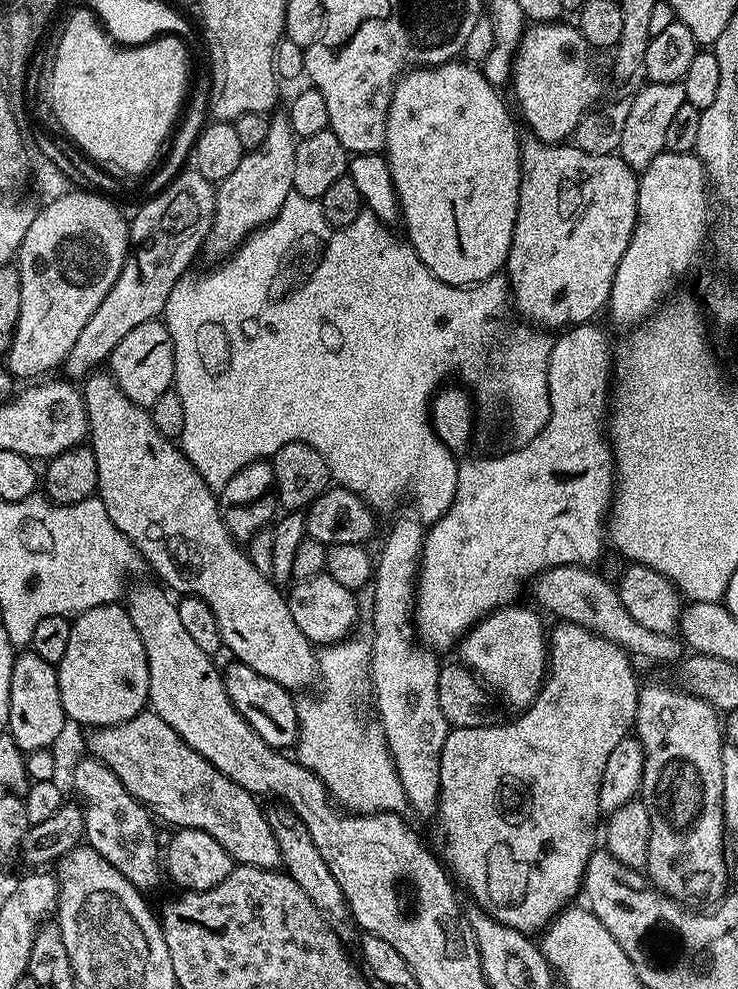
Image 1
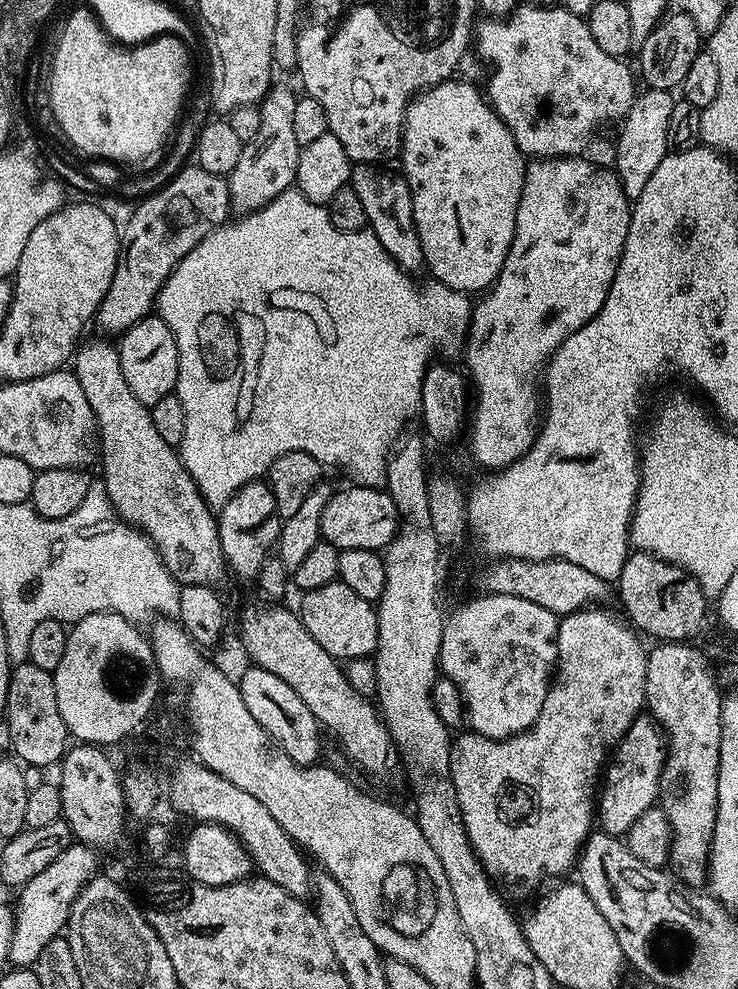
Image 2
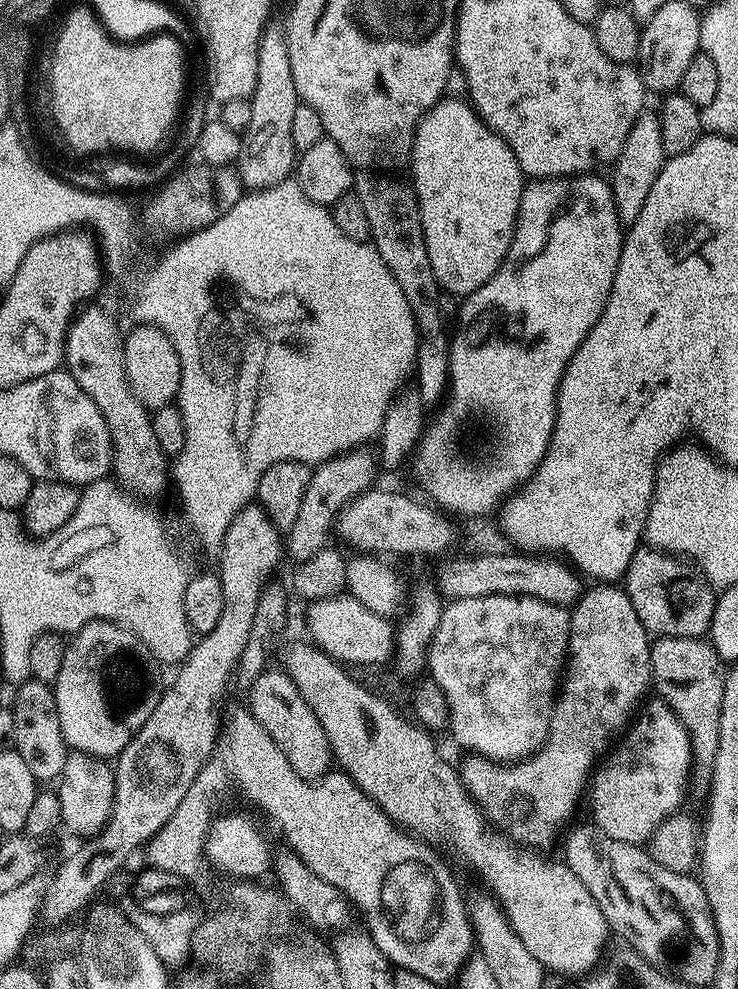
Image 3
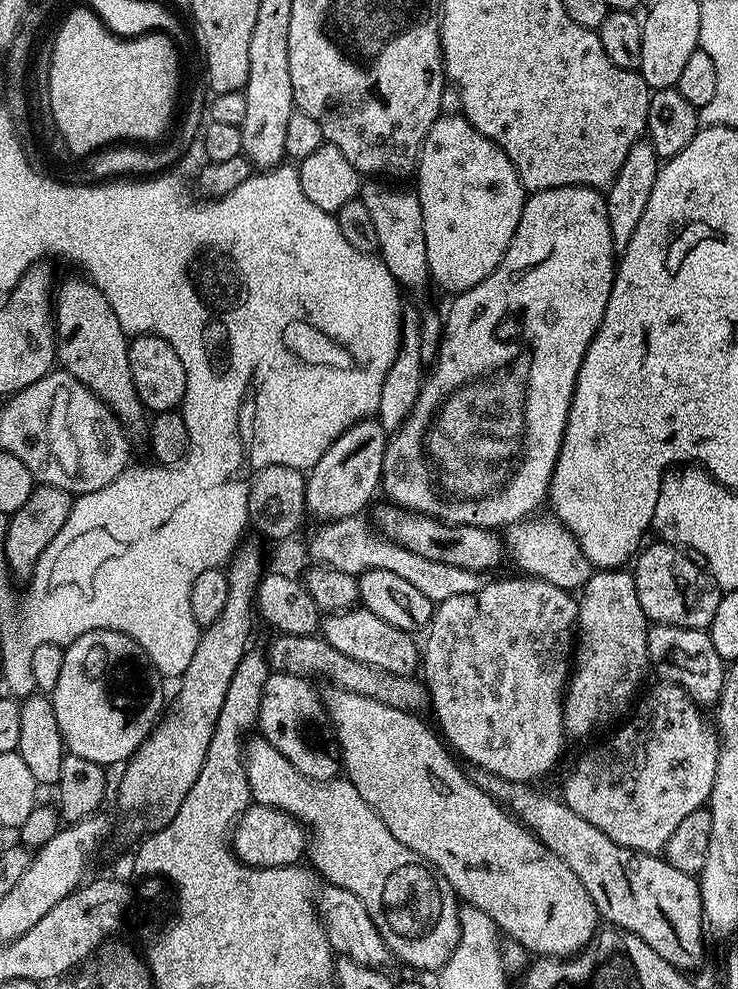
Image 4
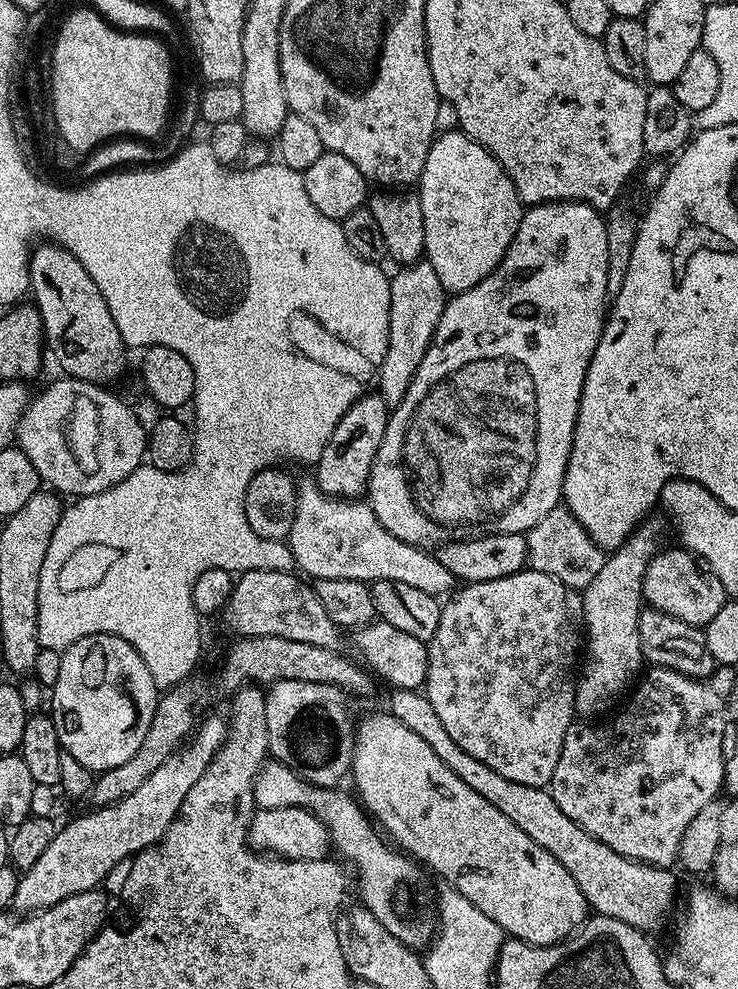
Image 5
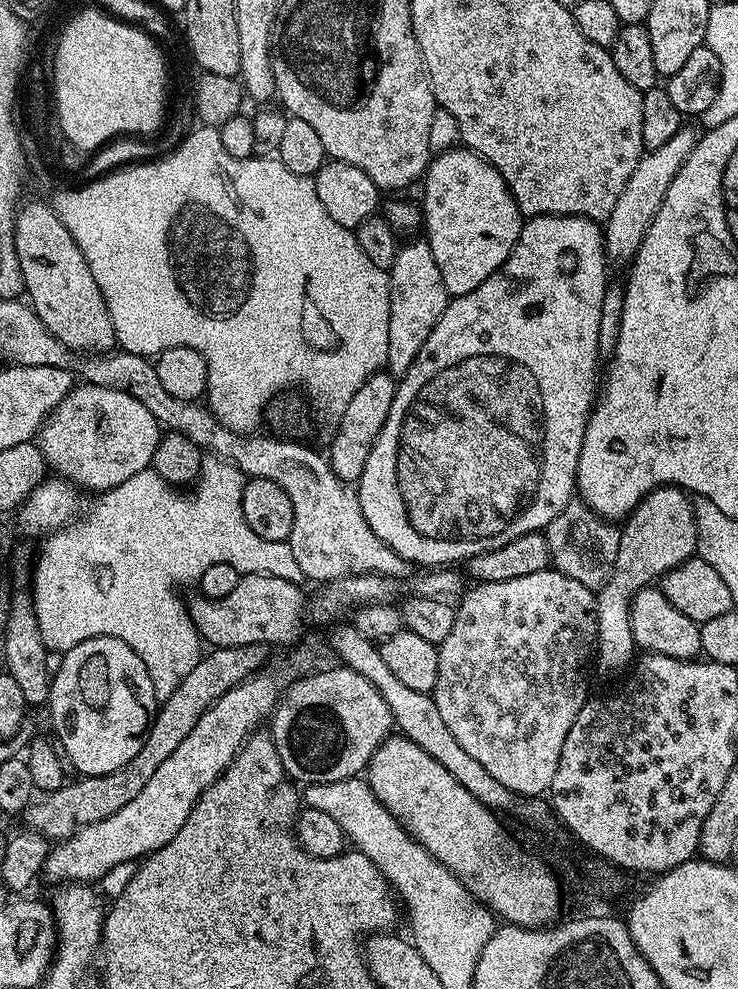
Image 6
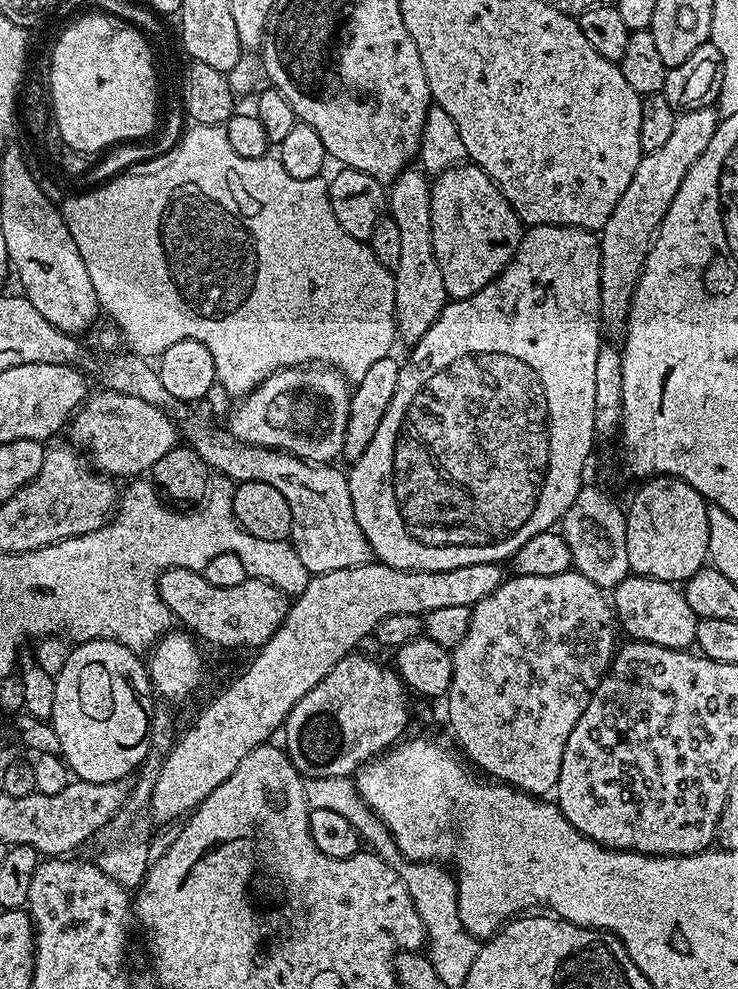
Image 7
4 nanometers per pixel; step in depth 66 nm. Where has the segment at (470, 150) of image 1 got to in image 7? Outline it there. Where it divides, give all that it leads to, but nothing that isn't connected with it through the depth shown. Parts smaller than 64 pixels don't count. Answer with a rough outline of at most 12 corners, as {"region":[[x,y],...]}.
{"region":[[463,162],[431,181],[434,258],[452,300],[482,290],[526,231]]}

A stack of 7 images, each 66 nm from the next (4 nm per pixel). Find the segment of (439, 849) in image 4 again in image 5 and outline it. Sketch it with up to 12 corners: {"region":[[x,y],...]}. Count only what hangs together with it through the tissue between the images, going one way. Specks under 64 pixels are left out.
{"region":[[391,711],[350,780],[414,860],[511,939],[567,940],[588,899]]}

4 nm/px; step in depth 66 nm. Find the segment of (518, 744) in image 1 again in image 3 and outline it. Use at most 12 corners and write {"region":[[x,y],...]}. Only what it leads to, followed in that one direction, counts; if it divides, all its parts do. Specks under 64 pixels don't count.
{"region":[[623,587],[571,609],[548,739],[522,760],[468,754],[485,821],[558,840],[594,765],[652,684]]}

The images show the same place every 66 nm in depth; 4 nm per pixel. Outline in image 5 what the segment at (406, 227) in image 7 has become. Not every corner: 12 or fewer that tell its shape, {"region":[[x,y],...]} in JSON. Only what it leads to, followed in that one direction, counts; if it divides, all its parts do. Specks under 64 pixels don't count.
{"region":[[427,258],[391,273],[378,369],[389,406],[406,398],[446,293]]}

